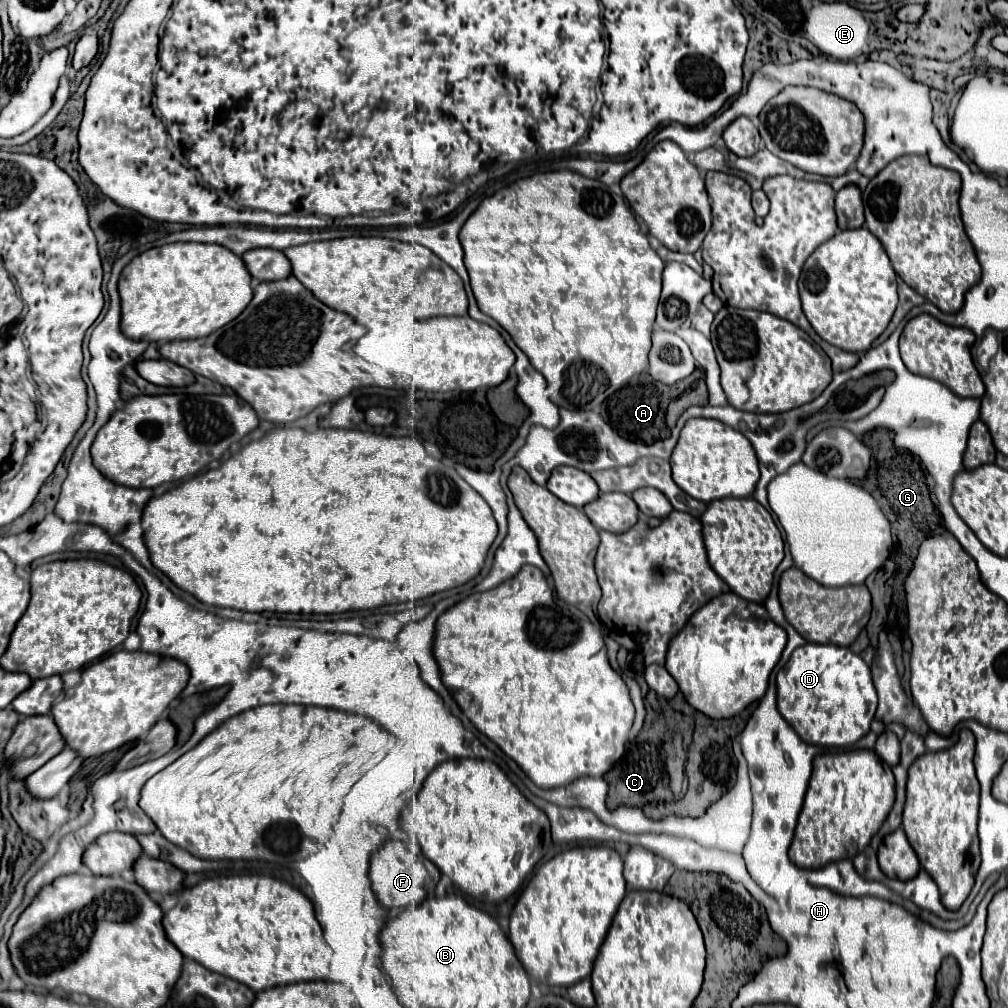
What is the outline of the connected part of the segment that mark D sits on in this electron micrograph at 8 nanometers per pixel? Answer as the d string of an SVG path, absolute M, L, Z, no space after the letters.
M805 644L777 672L777 706L793 730L815 746L849 746L869 732L877 710L871 670L859 654L835 644Z

